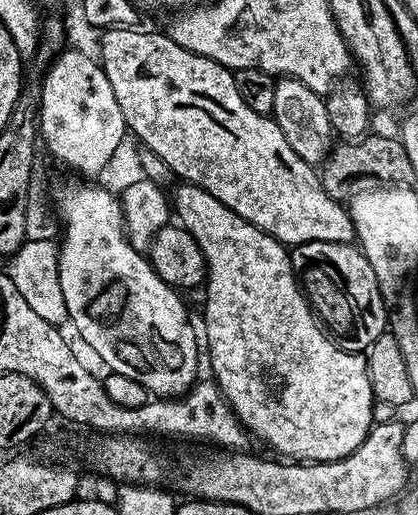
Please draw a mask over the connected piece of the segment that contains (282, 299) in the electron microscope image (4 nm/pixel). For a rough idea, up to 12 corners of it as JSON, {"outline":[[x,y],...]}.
{"outline":[[208,191],[172,213],[204,262],[212,381],[294,463],[360,444],[361,364],[287,246]]}

